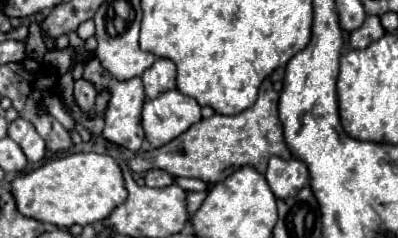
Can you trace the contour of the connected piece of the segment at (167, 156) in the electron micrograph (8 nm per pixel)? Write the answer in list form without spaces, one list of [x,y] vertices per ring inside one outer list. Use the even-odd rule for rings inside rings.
[[[264,79],[258,91],[258,101],[238,115],[212,115],[208,119],[200,119],[188,131],[166,143],[164,147],[146,151],[136,155],[130,161],[130,169],[136,173],[144,173],[150,169],[164,169],[176,177],[194,177],[204,183],[220,183],[236,167],[254,167],[264,173],[268,159],[272,155],[280,155],[282,159],[290,159],[290,151],[284,143],[282,125],[278,121],[278,93],[272,89],[270,79]]]

